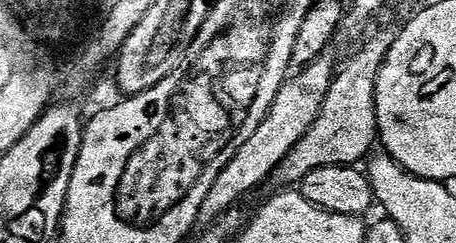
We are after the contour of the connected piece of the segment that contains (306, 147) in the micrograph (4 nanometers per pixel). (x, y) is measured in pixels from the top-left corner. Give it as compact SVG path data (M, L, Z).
M396 28L379 30L374 37L369 37L362 43L361 50L346 65L344 62L338 68L315 123L311 123L307 135L303 135L303 139L295 143L295 147L283 159L283 163L279 163L276 172L278 178L286 177L293 183L299 183L308 173L319 167L356 166L374 152L373 144L376 146L379 141L375 87L379 71L387 59L387 51L391 51L397 34Z

